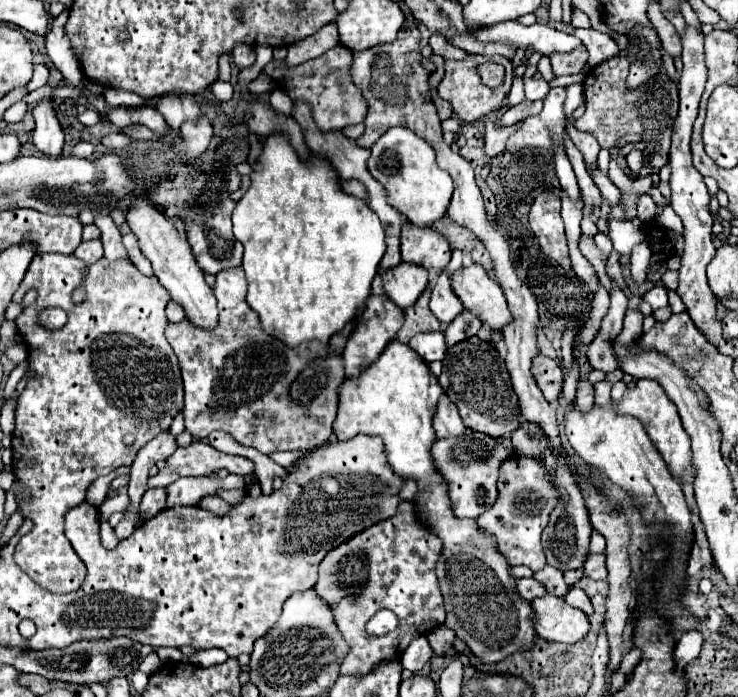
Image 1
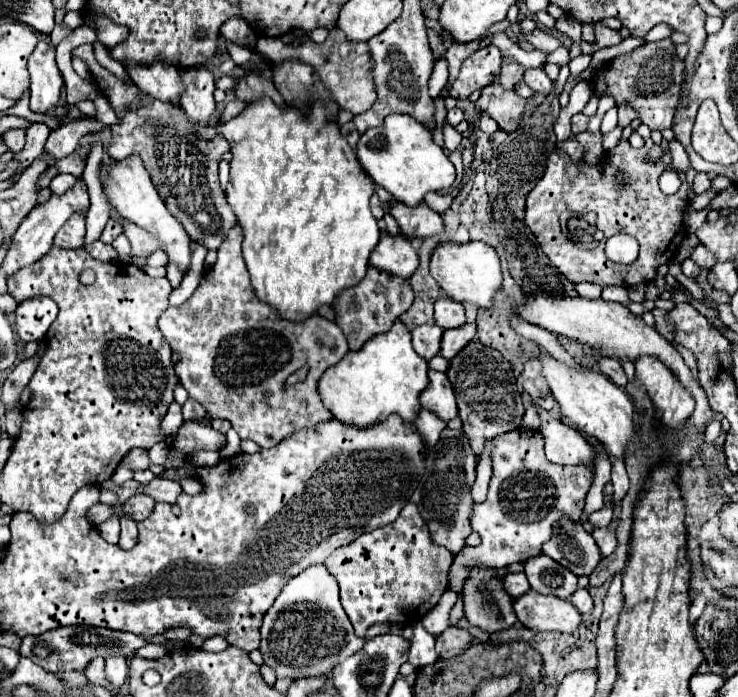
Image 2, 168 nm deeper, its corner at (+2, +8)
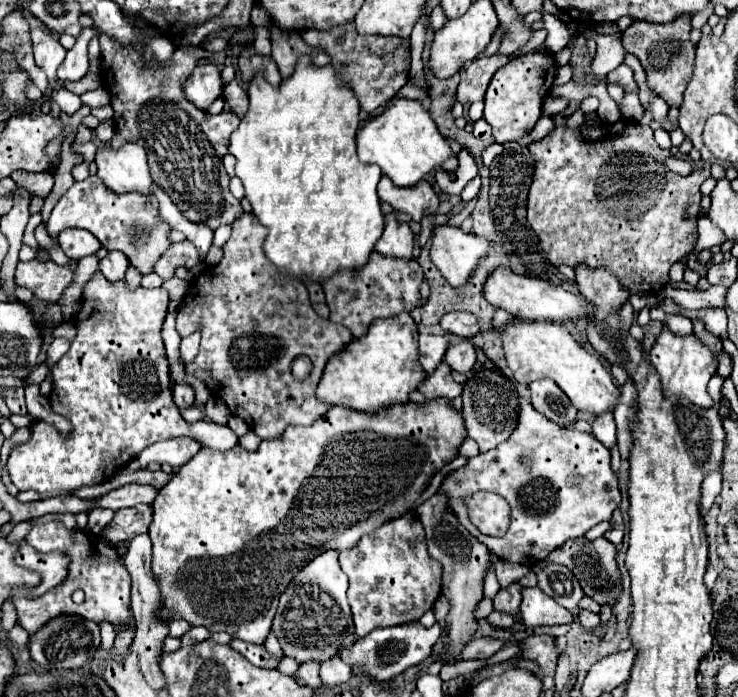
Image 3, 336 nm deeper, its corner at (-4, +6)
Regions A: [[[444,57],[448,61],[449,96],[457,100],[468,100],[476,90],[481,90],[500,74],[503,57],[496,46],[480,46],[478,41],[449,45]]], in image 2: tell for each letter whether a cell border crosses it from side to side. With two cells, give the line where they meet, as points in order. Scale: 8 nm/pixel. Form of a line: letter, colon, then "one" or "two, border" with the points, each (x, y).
A: two, border (479, 46), (460, 63), (456, 77), (448, 86)

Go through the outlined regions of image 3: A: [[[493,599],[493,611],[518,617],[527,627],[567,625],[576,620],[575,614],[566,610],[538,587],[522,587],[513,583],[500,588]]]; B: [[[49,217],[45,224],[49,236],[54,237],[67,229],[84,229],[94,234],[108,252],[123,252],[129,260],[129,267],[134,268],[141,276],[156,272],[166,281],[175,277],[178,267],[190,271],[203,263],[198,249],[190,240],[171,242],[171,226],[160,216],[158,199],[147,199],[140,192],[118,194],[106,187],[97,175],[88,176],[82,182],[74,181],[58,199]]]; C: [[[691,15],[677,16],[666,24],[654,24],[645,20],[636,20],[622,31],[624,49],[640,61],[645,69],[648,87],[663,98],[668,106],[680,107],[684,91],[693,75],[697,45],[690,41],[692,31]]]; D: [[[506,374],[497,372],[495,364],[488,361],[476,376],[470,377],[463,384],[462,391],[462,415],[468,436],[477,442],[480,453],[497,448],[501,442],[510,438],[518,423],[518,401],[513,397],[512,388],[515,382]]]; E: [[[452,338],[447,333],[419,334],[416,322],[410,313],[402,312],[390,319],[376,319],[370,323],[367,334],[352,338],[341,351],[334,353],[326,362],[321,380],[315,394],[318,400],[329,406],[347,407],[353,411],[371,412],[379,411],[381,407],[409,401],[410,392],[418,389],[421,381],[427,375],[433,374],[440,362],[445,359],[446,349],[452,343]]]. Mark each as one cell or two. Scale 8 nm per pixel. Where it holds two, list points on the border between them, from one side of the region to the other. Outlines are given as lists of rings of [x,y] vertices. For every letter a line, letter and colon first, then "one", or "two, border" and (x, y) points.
A: two, border (523, 587), (520, 590), (519, 615)
B: two, border (172, 242), (153, 265), (154, 271)
C: one
D: one
E: two, border (419, 334), (417, 339), (418, 361), (427, 374)

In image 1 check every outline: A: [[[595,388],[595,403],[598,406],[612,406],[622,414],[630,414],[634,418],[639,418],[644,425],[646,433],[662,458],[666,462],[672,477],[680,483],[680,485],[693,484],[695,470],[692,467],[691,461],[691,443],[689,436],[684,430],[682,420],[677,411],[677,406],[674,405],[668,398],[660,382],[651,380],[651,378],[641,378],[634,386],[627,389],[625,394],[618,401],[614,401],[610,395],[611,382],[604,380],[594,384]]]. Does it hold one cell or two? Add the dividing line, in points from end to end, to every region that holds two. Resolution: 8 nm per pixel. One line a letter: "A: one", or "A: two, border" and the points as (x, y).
A: one

